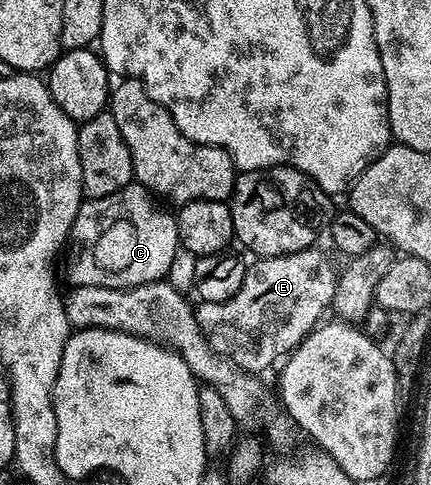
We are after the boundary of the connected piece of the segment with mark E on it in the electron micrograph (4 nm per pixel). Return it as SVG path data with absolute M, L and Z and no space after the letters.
M318 249L291 252L283 256L256 258L244 273L237 293L220 303L200 302L195 307L195 317L209 345L233 365L243 371L263 373L266 367L278 364L288 353L298 347L305 336L320 326L323 314L328 314L333 295L339 284L337 267L334 267Z

